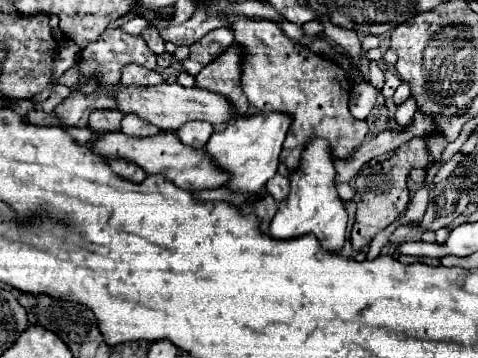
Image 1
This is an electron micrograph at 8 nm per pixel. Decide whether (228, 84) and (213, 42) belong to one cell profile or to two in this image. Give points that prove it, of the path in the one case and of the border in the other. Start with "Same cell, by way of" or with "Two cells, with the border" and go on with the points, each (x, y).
Two cells, with the border (195, 77), (207, 64), (211, 64), (211, 62), (218, 59), (234, 43)

